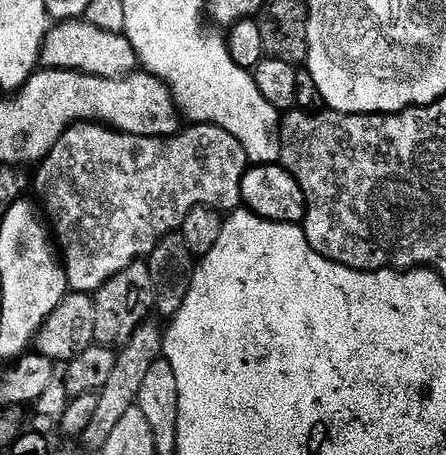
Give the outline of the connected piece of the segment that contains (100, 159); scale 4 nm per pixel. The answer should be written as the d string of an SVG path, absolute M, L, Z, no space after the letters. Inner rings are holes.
M74 124L70 126L69 131L59 140L59 144L55 144L55 148L51 148L51 152L44 162L36 167L37 178L35 174L35 190L37 186L38 194L36 197L51 223L51 230L55 235L60 257L63 259L68 289L78 294L93 294L100 290L101 286L107 284L115 276L119 276L133 262L148 259L165 237L180 231L187 216L197 206L211 206L218 212L236 211L242 205L241 185L243 184L243 176L250 165L251 161L243 148L243 144L239 140L235 140L235 136L231 136L231 132L227 132L221 126L193 124L182 129L181 133L174 134L171 138L148 138L147 136L124 134L118 130L112 130L110 126L100 124Z

